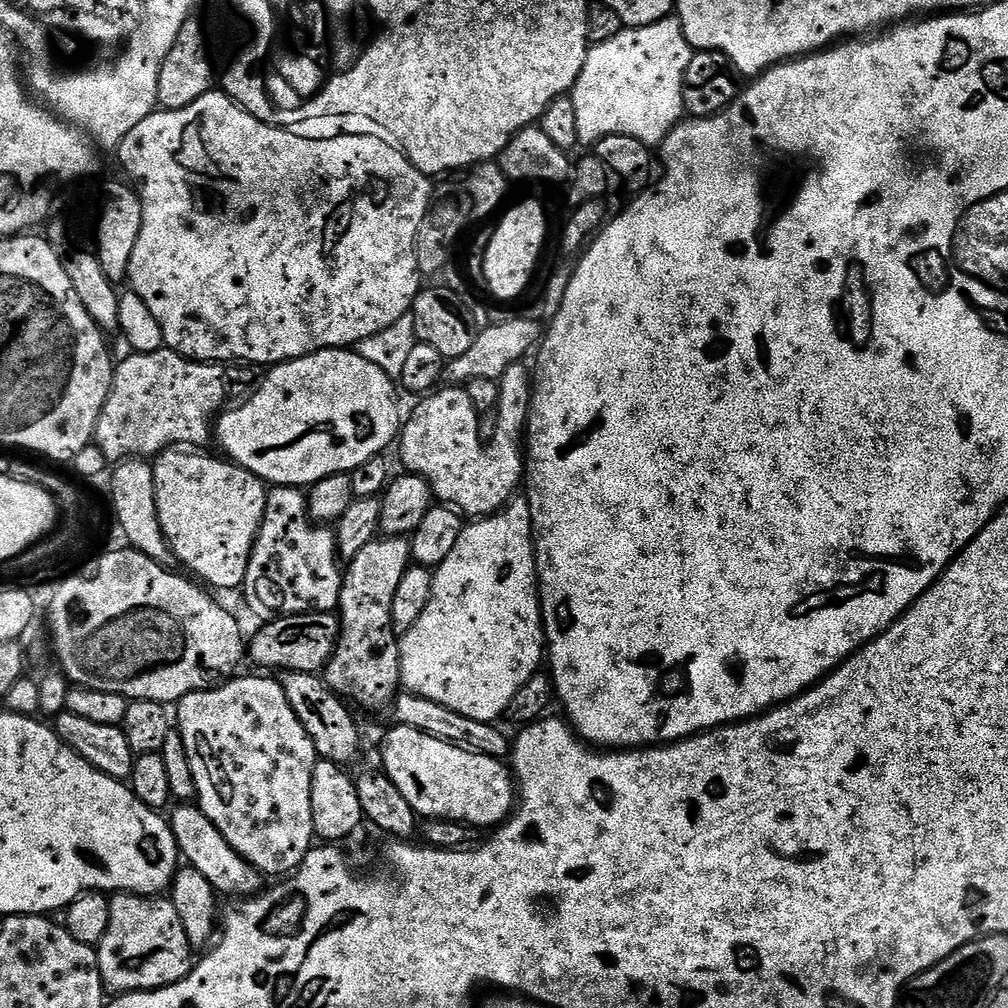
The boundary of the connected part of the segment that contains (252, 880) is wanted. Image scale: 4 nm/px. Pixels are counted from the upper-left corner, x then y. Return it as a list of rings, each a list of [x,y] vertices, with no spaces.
[[[184,802],[174,808],[171,809],[173,812],[170,823],[179,855],[183,859],[185,856],[190,867],[199,870],[202,878],[206,878],[206,882],[210,882],[210,886],[215,888],[217,893],[224,895],[225,892],[228,898],[243,898],[255,896],[261,891],[262,874],[254,866],[250,866],[246,858],[236,853],[234,846],[230,846],[226,838],[222,838],[218,826],[214,826],[214,822],[210,822],[210,818],[206,818],[206,814],[201,812],[199,807]]]

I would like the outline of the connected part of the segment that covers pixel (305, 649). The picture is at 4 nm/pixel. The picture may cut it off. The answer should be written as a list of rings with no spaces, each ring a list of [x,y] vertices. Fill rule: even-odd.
[[[303,612],[269,620],[257,630],[246,644],[246,656],[257,664],[257,669],[276,668],[280,672],[323,673],[340,639],[340,622],[330,612]]]

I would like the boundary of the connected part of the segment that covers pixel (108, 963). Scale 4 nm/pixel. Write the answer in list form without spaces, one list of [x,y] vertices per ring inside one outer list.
[[[116,894],[111,897],[110,926],[106,926],[106,934],[96,948],[96,957],[105,989],[112,991],[113,988],[116,994],[151,992],[154,988],[176,984],[184,980],[194,967],[194,949],[186,938],[186,930],[182,930],[182,918],[178,918],[178,910],[174,910],[171,899],[151,896]]]

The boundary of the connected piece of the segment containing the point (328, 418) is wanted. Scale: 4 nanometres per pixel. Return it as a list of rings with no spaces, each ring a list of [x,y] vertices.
[[[324,348],[297,360],[277,364],[260,384],[260,389],[233,412],[219,413],[214,424],[214,440],[224,447],[223,455],[233,464],[252,472],[268,486],[307,489],[336,472],[350,474],[362,462],[381,455],[388,443],[397,439],[402,415],[396,405],[397,385],[378,366],[366,362],[348,348]]]

